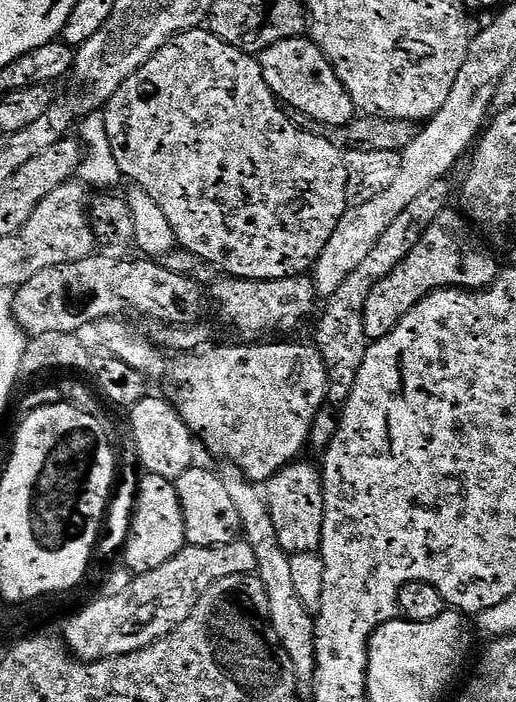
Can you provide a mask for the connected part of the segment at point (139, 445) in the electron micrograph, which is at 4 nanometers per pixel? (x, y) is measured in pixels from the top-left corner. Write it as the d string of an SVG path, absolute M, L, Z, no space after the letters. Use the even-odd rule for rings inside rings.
M149 394L132 407L127 416L132 427L132 444L144 472L158 474L158 478L174 482L197 463L197 437L193 436L173 403L168 401L167 404L162 397Z

